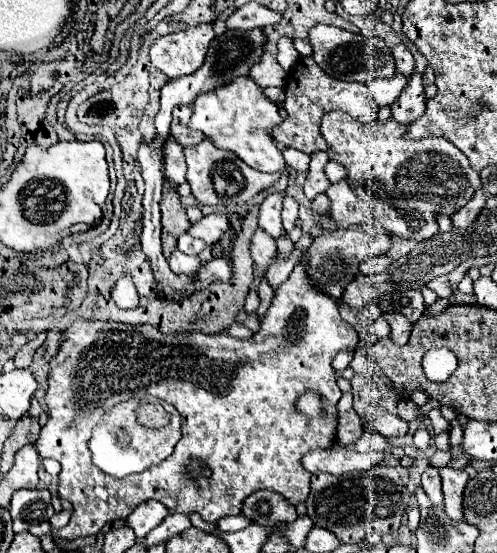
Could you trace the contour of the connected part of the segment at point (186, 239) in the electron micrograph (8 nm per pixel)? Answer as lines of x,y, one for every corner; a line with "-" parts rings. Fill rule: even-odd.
182,234
178,238
178,250
184,252
184,254
188,254
188,256
198,256
204,248
206,248
204,240
198,240
198,238
190,236
190,234

